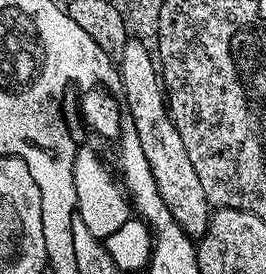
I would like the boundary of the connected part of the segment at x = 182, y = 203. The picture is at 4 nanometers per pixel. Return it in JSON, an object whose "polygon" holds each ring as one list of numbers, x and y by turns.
{"polygon":[[131,38,123,46,123,54,116,65,121,75,120,95,125,111,133,120,135,134,139,134,139,147,143,150,143,158,147,158,147,166,151,166,151,178,155,178,159,198,163,198,167,210,171,210,171,218,175,218,185,233,191,238,200,238,209,225,211,205,195,175,195,166,191,166,191,158,187,158,183,138,179,138,179,130,175,130,175,122,169,117,158,61,154,53,144,48,143,42]]}

